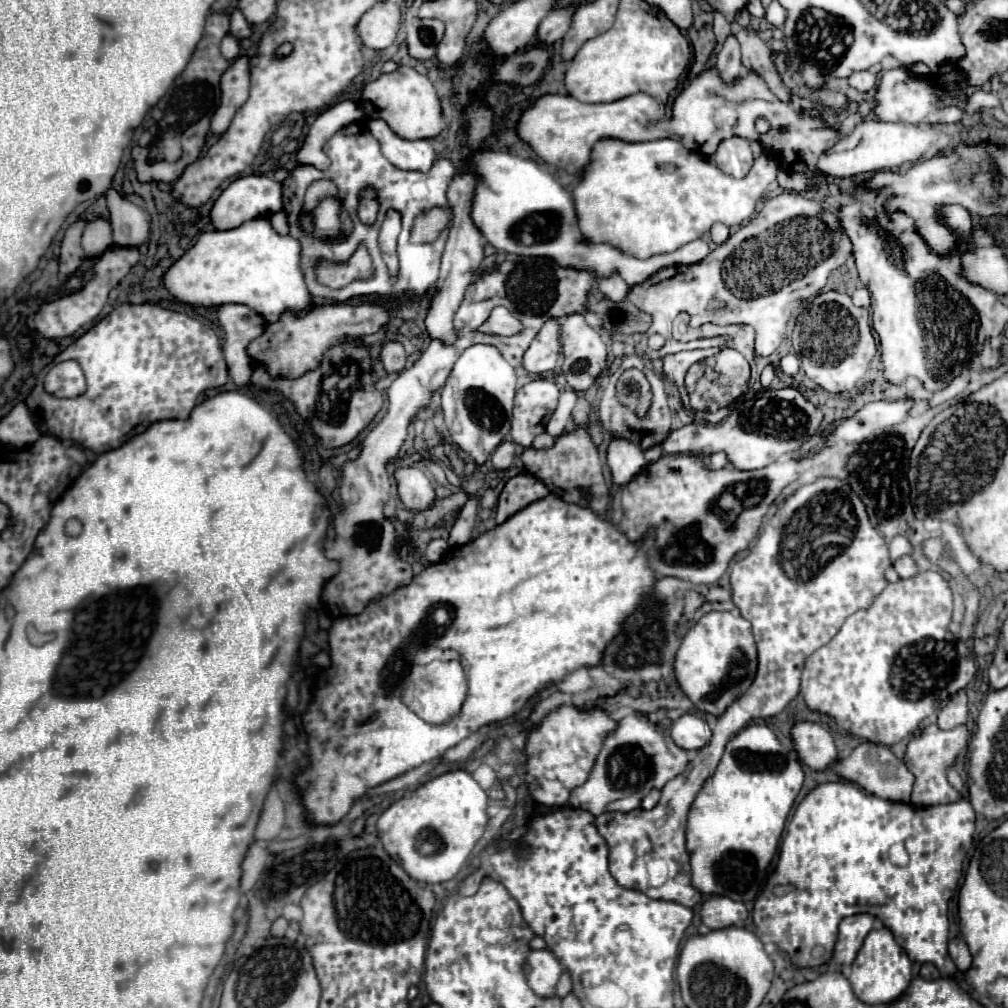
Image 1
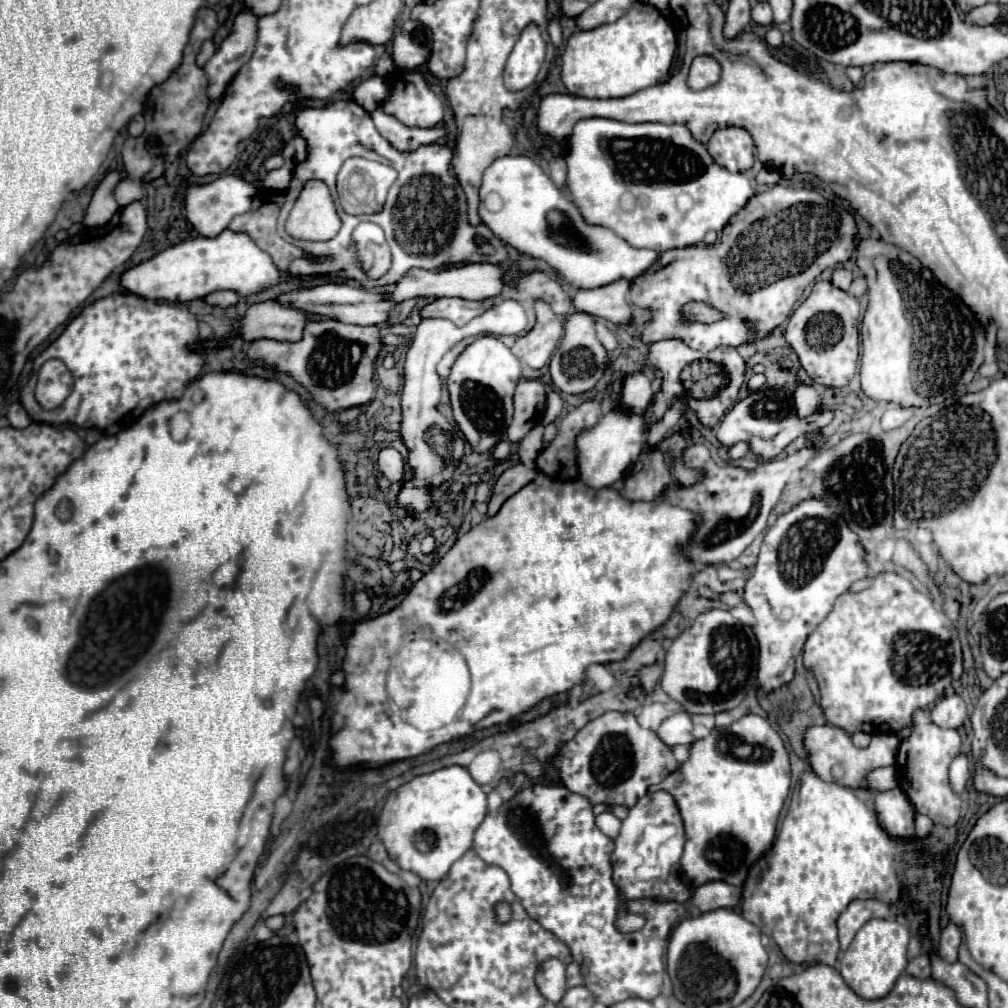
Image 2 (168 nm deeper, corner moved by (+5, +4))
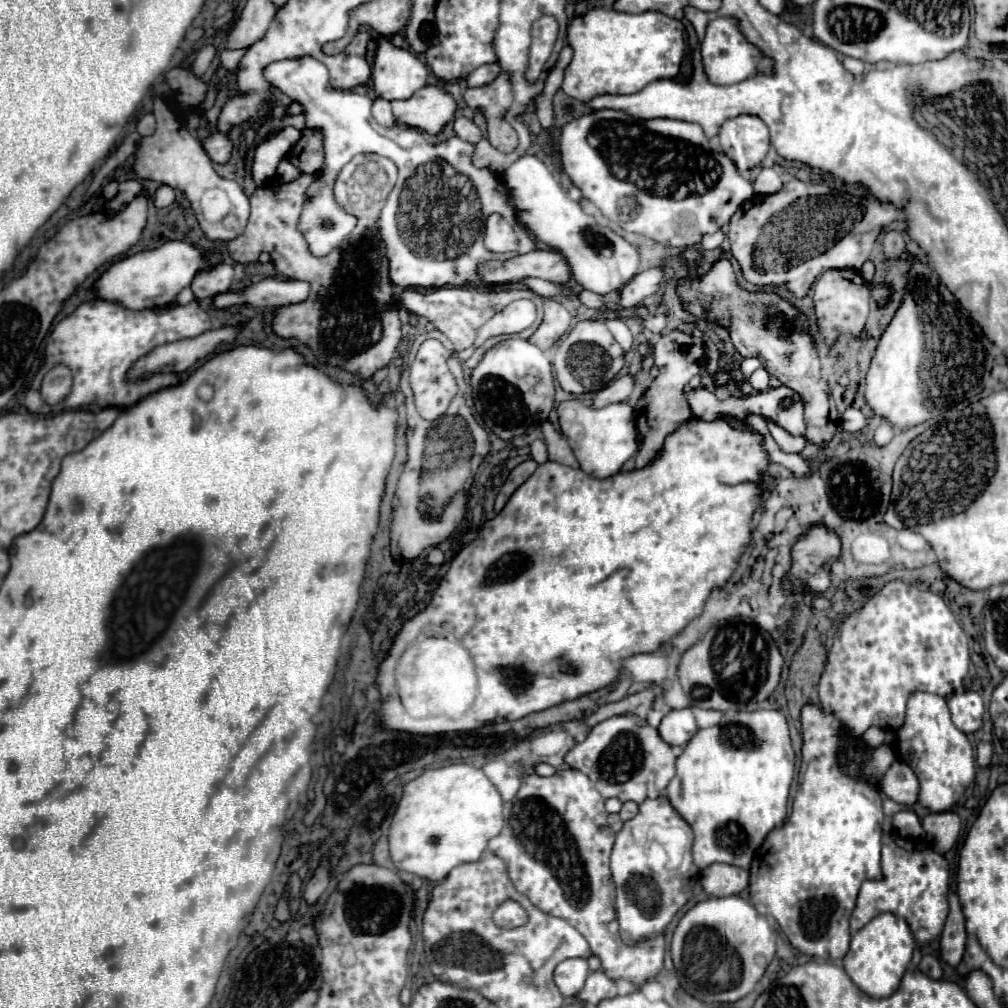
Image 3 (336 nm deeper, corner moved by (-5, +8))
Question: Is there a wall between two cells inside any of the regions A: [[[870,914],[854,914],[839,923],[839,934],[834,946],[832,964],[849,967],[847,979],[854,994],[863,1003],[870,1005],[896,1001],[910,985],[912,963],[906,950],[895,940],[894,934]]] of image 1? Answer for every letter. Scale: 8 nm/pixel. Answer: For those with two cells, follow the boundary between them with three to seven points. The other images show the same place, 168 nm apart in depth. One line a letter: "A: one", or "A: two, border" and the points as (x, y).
A: two, border (876, 924), (863, 939), (849, 966)

